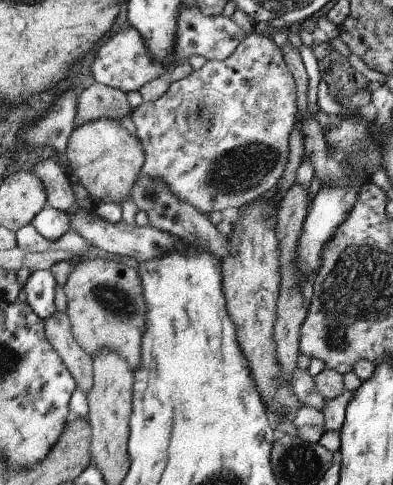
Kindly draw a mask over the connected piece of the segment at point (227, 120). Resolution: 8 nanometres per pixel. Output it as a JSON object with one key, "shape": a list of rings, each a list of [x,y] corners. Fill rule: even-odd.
{"shape":[[[254,31],[247,35],[234,53],[227,59],[223,61],[207,60],[202,69],[194,71],[185,79],[172,82],[168,91],[160,99],[154,102],[143,102],[130,113],[136,126],[137,139],[140,141],[145,152],[144,175],[152,180],[161,180],[163,183],[166,183],[170,191],[180,200],[190,203],[195,209],[206,215],[216,211],[222,212],[224,209],[240,209],[246,203],[256,200],[267,190],[274,188],[274,186],[280,183],[288,163],[290,134],[298,119],[299,108],[297,100],[297,82],[289,71],[276,43],[267,35],[259,35]]]}

